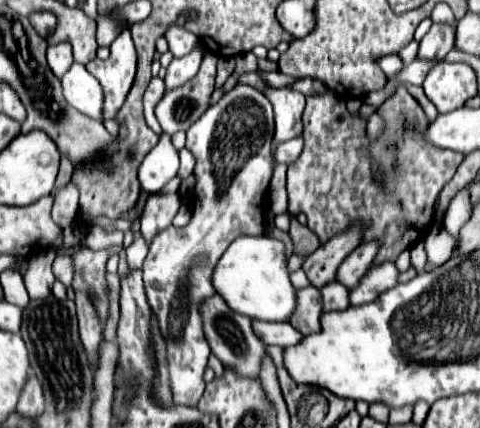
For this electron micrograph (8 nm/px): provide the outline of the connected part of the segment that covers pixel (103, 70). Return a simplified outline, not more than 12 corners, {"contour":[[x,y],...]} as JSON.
{"contour":[[128,30],[110,44],[110,58],[86,68],[104,88],[104,118],[124,104],[136,74]]}

